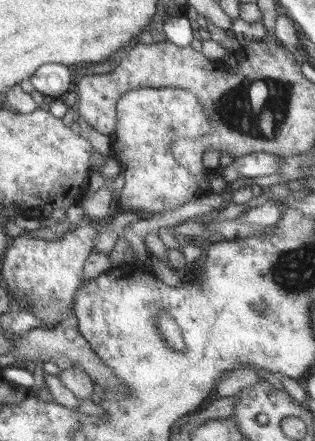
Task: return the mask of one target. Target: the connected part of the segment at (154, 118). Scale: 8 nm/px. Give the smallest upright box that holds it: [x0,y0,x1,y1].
[110,87,212,215]

